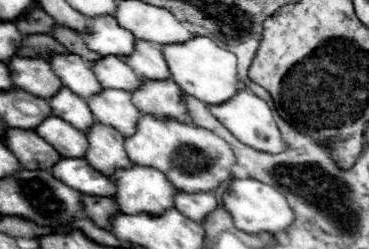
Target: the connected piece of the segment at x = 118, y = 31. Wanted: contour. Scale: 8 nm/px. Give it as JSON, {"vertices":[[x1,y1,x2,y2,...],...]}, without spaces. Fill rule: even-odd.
{"vertices":[[98,16,92,20,94,32,84,36,90,50,100,56,130,56,136,46,136,38,130,30,122,28,114,16]]}

